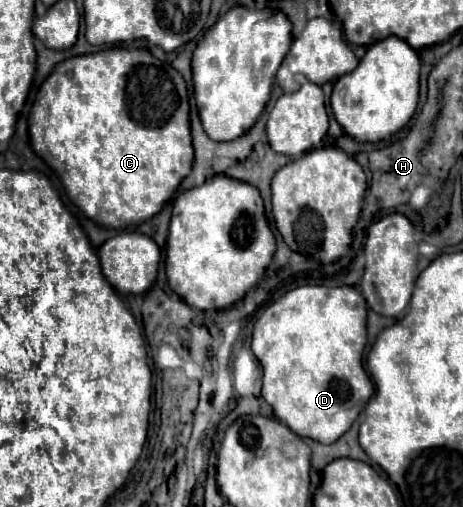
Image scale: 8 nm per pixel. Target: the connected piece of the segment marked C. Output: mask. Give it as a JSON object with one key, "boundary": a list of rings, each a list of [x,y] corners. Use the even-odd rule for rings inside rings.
{"boundary":[[[103,49],[99,53],[79,55],[71,57],[55,67],[55,71],[45,79],[37,93],[31,115],[29,115],[29,135],[31,135],[31,147],[35,153],[61,177],[65,191],[69,199],[95,223],[103,227],[123,229],[127,225],[139,225],[153,215],[157,215],[163,205],[173,197],[179,183],[191,173],[193,167],[193,141],[191,141],[191,129],[189,129],[189,101],[187,101],[187,87],[179,71],[175,71],[171,65],[155,59],[147,49]]]}

